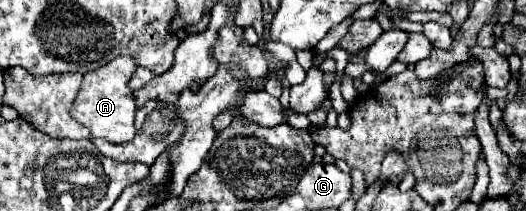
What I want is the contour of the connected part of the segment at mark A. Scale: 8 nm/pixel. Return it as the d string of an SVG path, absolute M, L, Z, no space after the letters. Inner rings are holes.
M122 55L122 57L112 59L108 65L96 69L96 71L88 71L84 75L82 87L72 103L72 119L76 119L80 125L88 127L92 139L104 139L114 145L128 143L134 139L136 105L134 105L132 89L128 87L128 81L134 75L136 67L138 65L132 57Z

